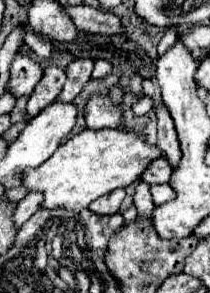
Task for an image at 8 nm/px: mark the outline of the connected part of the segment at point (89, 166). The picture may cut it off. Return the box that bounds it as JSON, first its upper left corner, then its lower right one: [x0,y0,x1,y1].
[23,129,163,213]

